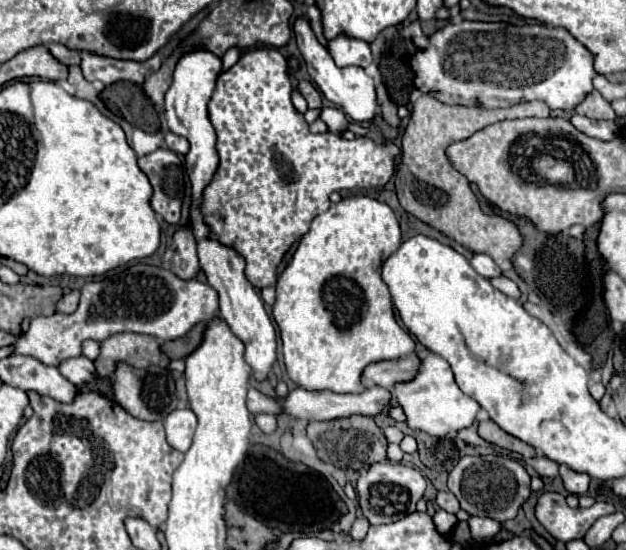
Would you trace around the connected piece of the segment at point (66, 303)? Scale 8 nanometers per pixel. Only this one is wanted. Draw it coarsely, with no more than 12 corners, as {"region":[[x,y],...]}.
{"region":[[79,291],[65,293],[59,303],[59,313],[73,313],[79,303]]}

